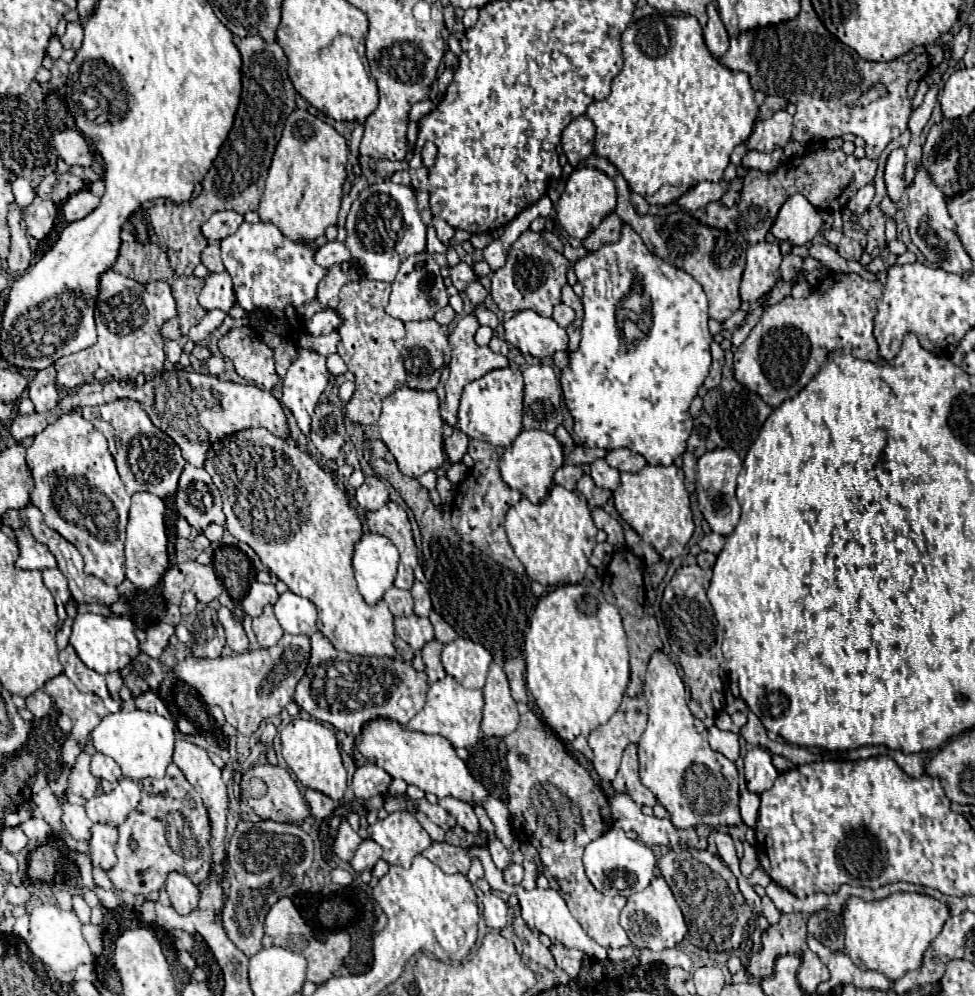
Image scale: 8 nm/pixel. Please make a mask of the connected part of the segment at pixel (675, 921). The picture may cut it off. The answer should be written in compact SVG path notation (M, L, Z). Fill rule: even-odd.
M656 876L646 890L632 894L628 898L628 902L620 914L620 926L626 930L626 934L634 946L648 948L648 950L674 948L684 940L684 936L688 932L682 910L662 876Z

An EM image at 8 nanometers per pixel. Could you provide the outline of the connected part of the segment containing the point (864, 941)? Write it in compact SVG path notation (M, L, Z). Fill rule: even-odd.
M894 892L882 900L872 902L850 896L844 908L844 952L856 966L882 972L890 980L898 980L906 972L916 970L922 964L924 950L950 918L946 904L916 892Z

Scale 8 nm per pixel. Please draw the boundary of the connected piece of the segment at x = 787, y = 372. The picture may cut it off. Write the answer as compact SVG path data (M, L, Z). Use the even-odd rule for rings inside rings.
M828 274L816 290L808 298L794 300L786 296L782 302L768 306L760 318L760 322L752 328L750 336L744 344L734 352L734 376L738 382L748 386L750 390L758 392L764 402L772 408L780 406L784 400L796 396L812 378L818 374L822 362L826 360L828 352L834 348L848 348L860 360L880 360L878 344L872 336L872 320L876 314L876 302L882 296L884 286L876 280L866 280L858 274Z

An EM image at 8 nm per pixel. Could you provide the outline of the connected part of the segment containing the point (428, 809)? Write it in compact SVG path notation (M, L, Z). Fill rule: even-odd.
M426 798L414 800L414 804L416 804L416 808L418 808L420 812L424 812L424 814L426 814L432 822L436 822L440 828L450 830L450 828L456 826L456 820L454 820L440 804L430 804Z

